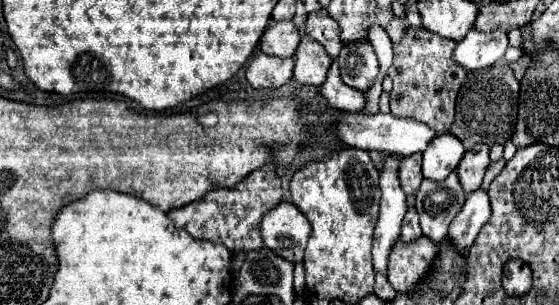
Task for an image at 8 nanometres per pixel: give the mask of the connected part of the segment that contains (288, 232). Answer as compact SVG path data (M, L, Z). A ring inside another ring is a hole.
M279 202L261 220L261 236L265 246L291 262L303 260L309 232L309 220L291 202Z

